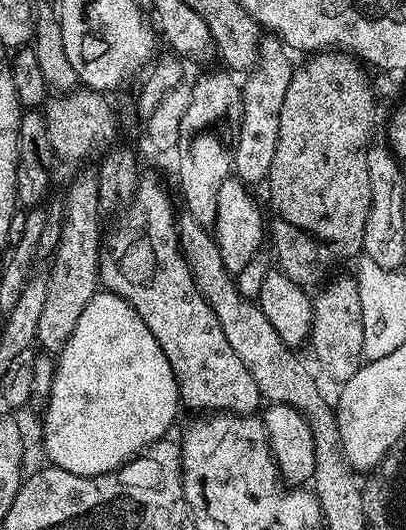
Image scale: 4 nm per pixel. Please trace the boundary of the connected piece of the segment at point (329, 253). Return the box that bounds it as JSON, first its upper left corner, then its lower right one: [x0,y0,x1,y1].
[265,50,377,286]

